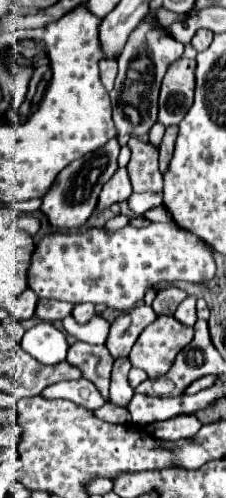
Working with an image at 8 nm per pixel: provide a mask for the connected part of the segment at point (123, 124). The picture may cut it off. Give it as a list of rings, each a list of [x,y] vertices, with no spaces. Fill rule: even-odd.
[[[139,23],[135,31],[129,35],[127,45],[117,59],[119,75],[115,79],[115,87],[109,93],[113,103],[113,121],[119,135],[147,135],[151,125],[157,121],[157,97],[161,79],[167,67],[183,55],[183,43],[171,39],[167,31],[155,31],[151,23]]]

